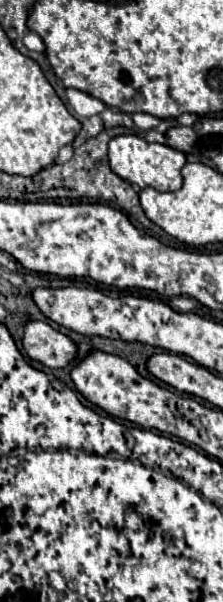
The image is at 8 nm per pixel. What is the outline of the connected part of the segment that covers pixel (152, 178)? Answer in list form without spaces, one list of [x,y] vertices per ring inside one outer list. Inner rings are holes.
[[[118,135],[112,137],[108,143],[108,159],[110,159],[110,169],[118,177],[122,177],[132,185],[138,185],[140,189],[154,187],[156,191],[178,191],[182,187],[180,169],[184,167],[186,157],[182,151],[170,145],[148,143],[138,135]]]

